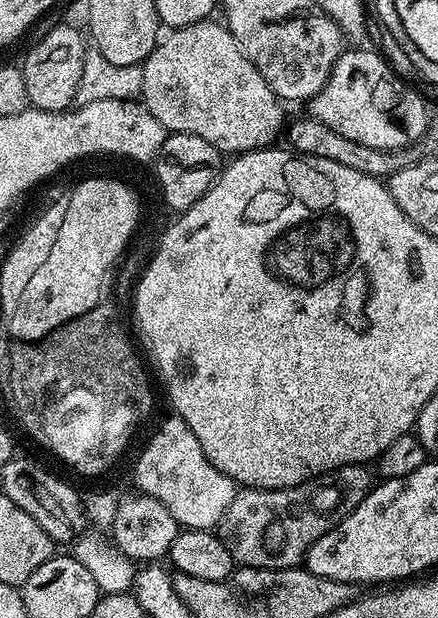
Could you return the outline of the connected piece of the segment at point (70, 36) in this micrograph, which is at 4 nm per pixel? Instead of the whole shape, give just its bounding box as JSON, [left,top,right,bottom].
[21,25,88,111]

